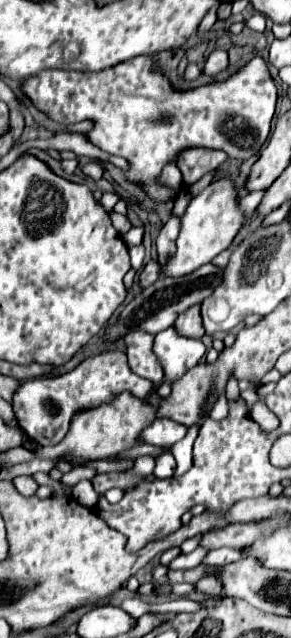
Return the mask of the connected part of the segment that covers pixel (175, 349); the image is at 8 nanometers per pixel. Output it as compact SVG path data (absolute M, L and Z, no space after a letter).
M169 327L155 337L155 347L153 351L157 353L165 377L169 381L181 377L187 369L193 369L201 357L205 355L205 345L199 339L189 339L183 337L175 331L175 327Z

